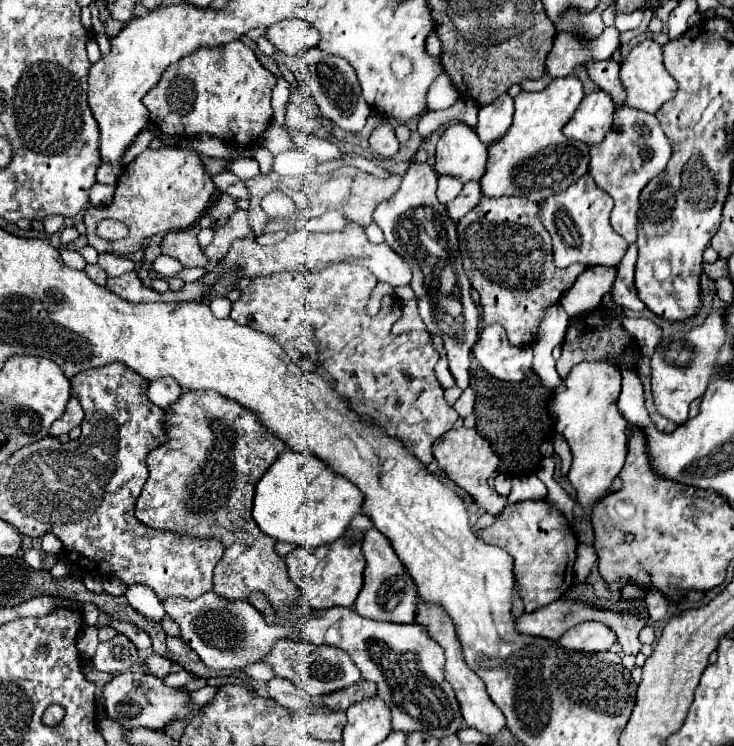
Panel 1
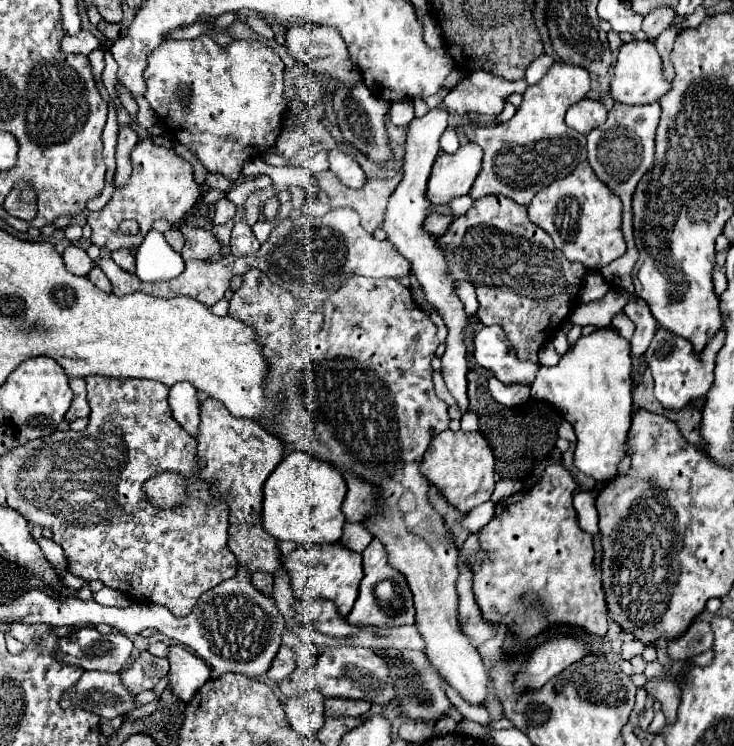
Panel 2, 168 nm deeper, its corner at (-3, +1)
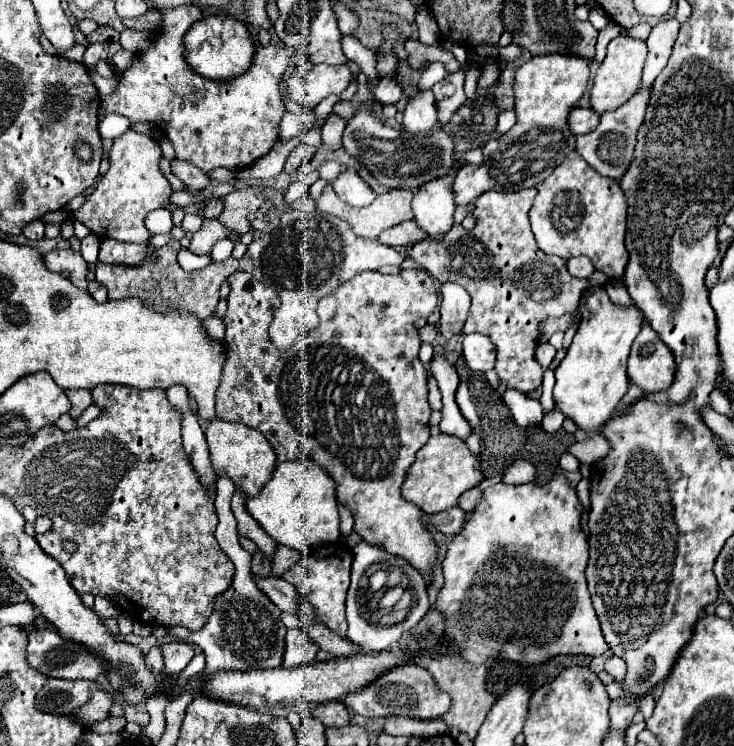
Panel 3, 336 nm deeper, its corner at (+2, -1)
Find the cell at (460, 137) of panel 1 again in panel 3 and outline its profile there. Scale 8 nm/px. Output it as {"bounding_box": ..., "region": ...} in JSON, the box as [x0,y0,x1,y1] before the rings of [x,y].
{"bounding_box":[413,149,484,237],"region":[[[471,149],[466,152],[463,161],[457,161],[447,175],[437,177],[429,183],[423,183],[413,197],[413,213],[415,221],[429,237],[441,237],[447,233],[453,225],[453,213],[455,213],[455,193],[453,193],[453,181],[457,171],[461,169],[461,163],[481,164],[484,161],[481,149]]]}

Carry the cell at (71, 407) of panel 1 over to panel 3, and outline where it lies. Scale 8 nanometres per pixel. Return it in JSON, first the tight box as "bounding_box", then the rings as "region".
{"bounding_box":[65,389,93,419],"region":[[[67,389],[65,391],[69,401],[71,401],[71,419],[77,419],[93,401],[91,401],[91,393],[87,389]]]}

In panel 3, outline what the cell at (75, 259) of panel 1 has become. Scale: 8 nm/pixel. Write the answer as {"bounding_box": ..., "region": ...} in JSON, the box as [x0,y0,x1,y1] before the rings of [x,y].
{"bounding_box":[43,249,89,289],"region":[[[55,249],[51,253],[47,253],[43,257],[45,265],[49,271],[67,271],[69,273],[69,281],[73,285],[77,285],[79,289],[87,287],[87,273],[89,273],[89,265],[85,263],[85,259],[81,257],[81,253],[67,249]]]}

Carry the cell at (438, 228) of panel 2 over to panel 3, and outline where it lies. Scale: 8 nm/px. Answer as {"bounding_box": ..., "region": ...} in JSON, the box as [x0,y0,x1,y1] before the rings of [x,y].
{"bounding_box":[379,219,427,247],"region":[[[411,219],[411,221],[399,223],[399,225],[383,231],[379,235],[379,241],[385,245],[391,245],[391,247],[401,247],[401,245],[411,245],[411,243],[423,241],[425,237],[427,237],[425,231],[415,223],[415,219]]]}

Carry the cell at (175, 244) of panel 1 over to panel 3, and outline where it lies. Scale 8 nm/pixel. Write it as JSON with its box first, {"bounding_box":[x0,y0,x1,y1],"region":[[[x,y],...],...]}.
{"bounding_box":[189,219,231,255],"region":[[[205,219],[201,229],[197,233],[193,233],[191,237],[191,243],[189,243],[189,251],[195,253],[195,255],[209,255],[213,245],[223,239],[223,237],[229,237],[231,231],[217,219]]]}

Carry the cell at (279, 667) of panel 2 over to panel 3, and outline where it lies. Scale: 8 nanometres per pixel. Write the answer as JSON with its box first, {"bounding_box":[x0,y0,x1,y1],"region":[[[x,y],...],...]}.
{"bounding_box":[281,629,319,669],"region":[[[289,629],[287,637],[285,637],[285,655],[283,655],[281,667],[283,669],[289,669],[289,667],[295,669],[299,665],[311,663],[315,659],[317,651],[319,651],[317,643],[313,643],[303,631]]]}

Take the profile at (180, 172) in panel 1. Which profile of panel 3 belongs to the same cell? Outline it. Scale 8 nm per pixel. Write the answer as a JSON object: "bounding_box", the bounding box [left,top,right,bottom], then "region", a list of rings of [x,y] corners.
{"bounding_box":[75,129,171,243],"region":[[[129,129],[119,139],[113,139],[109,151],[109,171],[99,179],[95,191],[85,199],[85,205],[75,211],[75,219],[81,221],[99,239],[117,239],[127,243],[143,243],[151,237],[143,219],[149,211],[171,205],[171,183],[159,169],[163,153],[153,137],[135,133]]]}

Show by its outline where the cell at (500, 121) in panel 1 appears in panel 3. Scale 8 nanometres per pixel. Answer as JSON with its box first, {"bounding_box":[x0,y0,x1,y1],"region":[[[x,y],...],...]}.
{"bounding_box":[497,111,515,133],"region":[[[503,111],[497,119],[497,131],[507,133],[515,125],[515,111]]]}

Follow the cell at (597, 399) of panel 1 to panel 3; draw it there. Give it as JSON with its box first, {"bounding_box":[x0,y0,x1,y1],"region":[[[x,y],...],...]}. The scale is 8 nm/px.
{"bounding_box":[553,285,643,431],"region":[[[601,285],[587,287],[583,291],[579,309],[583,313],[583,319],[571,347],[567,349],[565,359],[555,371],[557,381],[553,387],[553,399],[557,409],[579,429],[595,431],[613,417],[619,401],[627,393],[627,357],[633,339],[641,331],[643,317],[641,313],[637,313],[637,307],[613,307],[605,287]]]}

